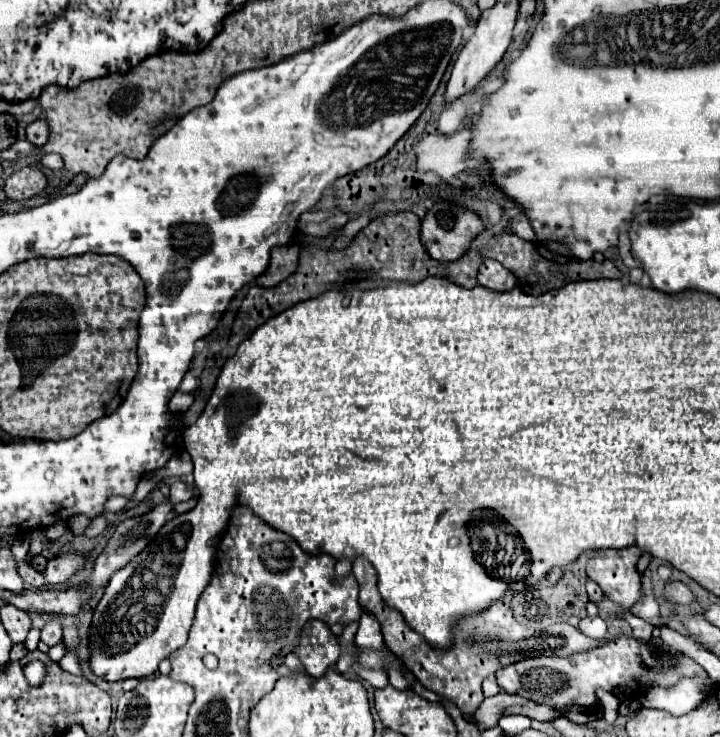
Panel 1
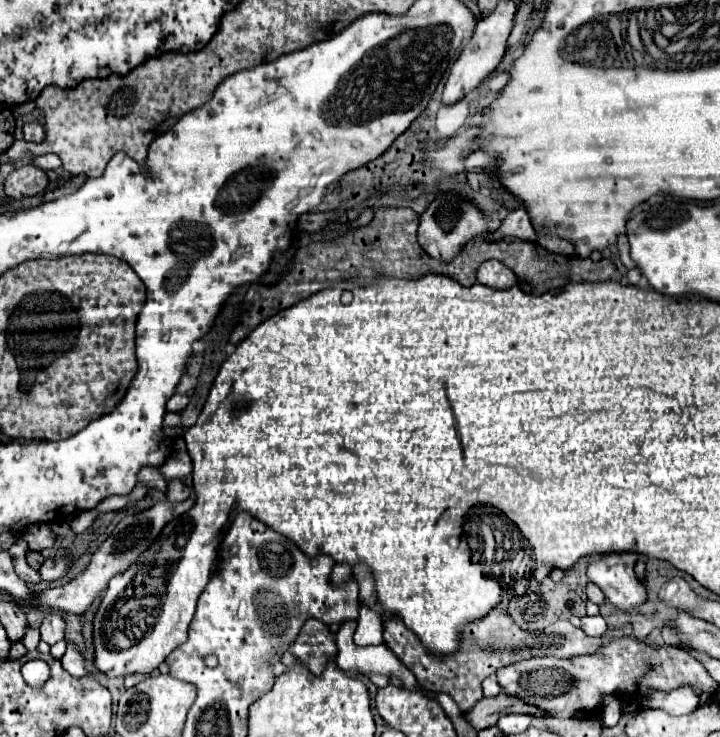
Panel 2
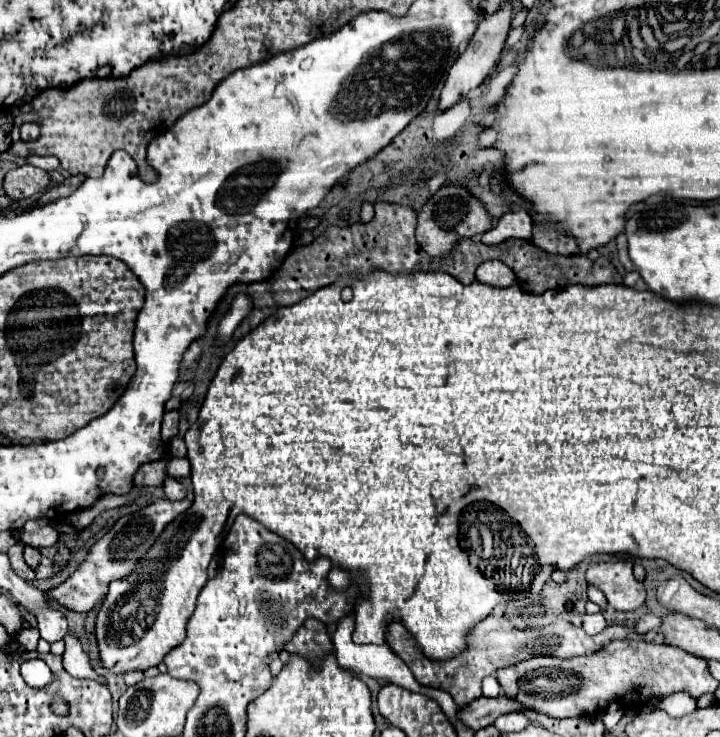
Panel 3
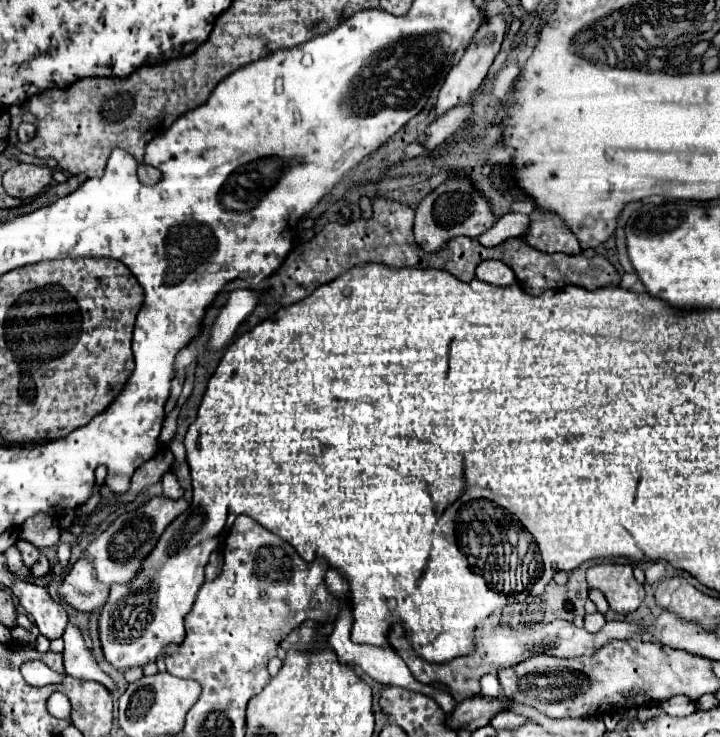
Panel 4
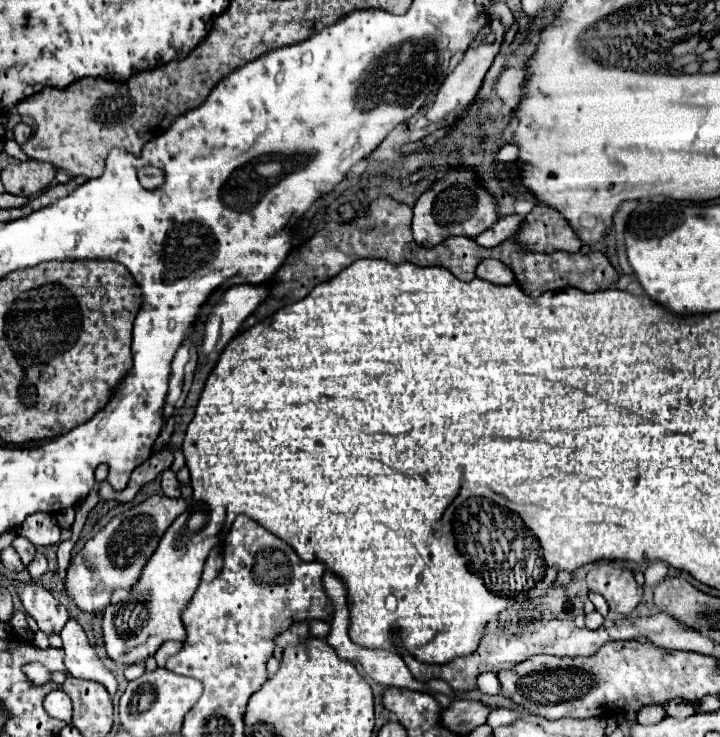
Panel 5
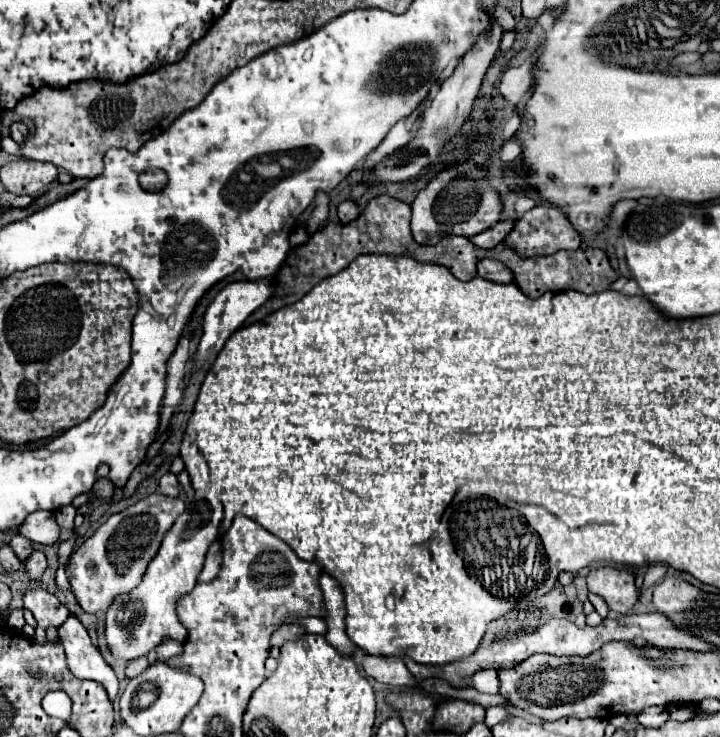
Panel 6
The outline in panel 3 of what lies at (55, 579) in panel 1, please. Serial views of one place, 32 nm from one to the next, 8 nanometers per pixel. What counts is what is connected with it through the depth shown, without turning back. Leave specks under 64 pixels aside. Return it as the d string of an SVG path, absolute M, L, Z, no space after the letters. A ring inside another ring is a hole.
M42 556L40 564L38 564L38 568L34 568L34 572L36 572L36 578L52 578L52 576L56 576L58 568L48 558Z

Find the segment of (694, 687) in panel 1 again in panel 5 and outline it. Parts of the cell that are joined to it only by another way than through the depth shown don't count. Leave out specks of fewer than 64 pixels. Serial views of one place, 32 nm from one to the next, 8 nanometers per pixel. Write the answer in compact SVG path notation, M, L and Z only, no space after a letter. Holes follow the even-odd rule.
M672 700L672 704L664 704L666 714L678 720L684 720L686 716L692 716L696 712L694 704L684 704L684 700Z

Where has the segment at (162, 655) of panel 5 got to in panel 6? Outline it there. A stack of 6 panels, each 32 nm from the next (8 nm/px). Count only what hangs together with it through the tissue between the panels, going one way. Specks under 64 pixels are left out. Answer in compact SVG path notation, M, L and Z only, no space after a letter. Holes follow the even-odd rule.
M168 640L166 643L159 646L157 650L156 659L165 662L171 657L180 654L182 650L183 650L182 643L175 640Z

